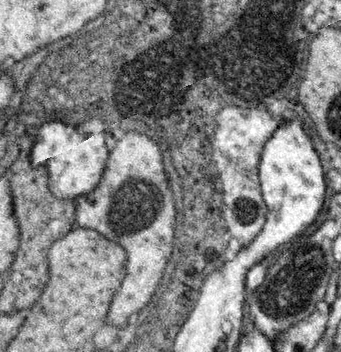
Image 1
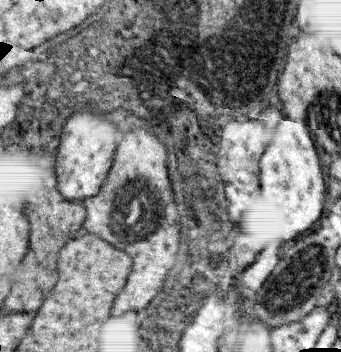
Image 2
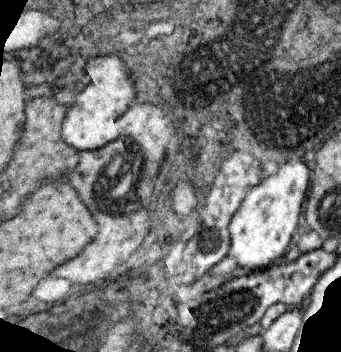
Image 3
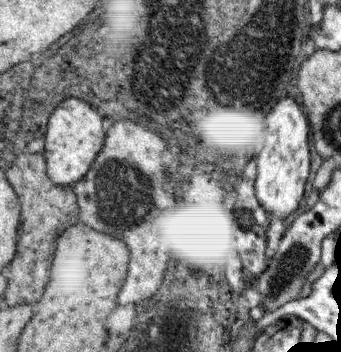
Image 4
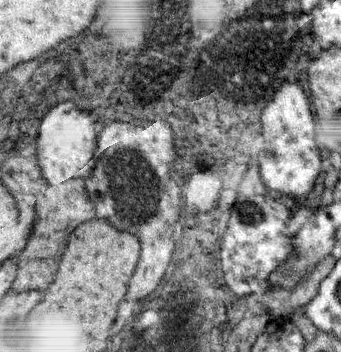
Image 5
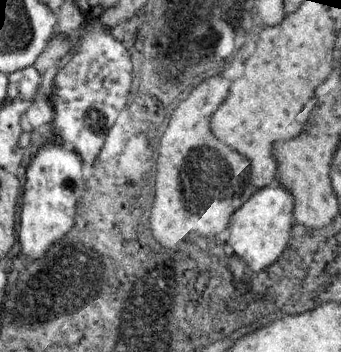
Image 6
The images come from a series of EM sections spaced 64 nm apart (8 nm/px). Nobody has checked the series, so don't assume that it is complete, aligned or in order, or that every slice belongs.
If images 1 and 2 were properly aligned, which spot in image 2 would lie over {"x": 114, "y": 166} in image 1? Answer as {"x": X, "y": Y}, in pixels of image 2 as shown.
{"x": 117, "y": 171}

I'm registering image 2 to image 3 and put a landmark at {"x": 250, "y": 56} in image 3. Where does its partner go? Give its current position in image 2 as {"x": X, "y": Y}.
{"x": 178, "y": 40}

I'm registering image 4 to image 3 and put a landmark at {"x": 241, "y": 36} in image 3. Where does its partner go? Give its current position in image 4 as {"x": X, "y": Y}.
{"x": 170, "y": 26}

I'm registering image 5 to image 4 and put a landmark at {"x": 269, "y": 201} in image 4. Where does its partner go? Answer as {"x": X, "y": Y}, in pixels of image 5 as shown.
{"x": 280, "y": 193}

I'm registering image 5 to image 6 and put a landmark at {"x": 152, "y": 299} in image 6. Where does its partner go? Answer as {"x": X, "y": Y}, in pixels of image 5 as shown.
{"x": 162, "y": 51}

